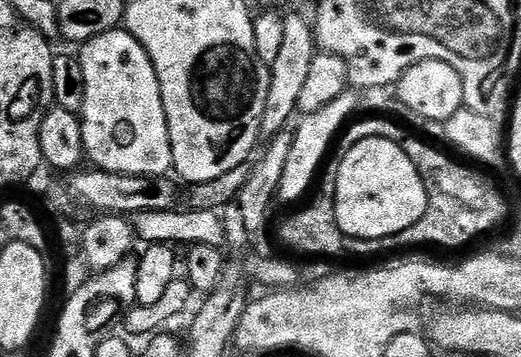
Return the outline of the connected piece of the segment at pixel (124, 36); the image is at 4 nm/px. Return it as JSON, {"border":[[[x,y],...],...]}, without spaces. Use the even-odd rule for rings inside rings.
{"border":[[[127,30],[103,32],[90,38],[79,49],[82,78],[86,78],[86,98],[78,113],[82,126],[85,157],[95,167],[123,176],[168,176],[173,171],[170,134],[166,126],[166,110],[158,86],[158,74],[146,50]]]}

